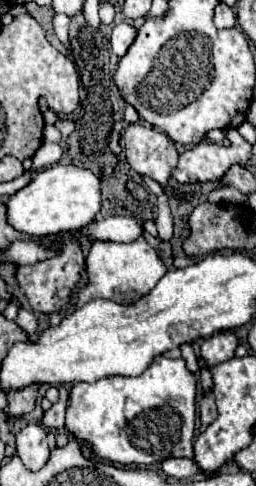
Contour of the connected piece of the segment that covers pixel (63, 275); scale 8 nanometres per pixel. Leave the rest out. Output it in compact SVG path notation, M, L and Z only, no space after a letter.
M70 240L70 244L66 244L66 248L62 248L62 254L58 254L56 258L44 260L42 264L32 264L26 268L18 268L18 284L20 290L26 294L32 310L36 314L50 314L50 312L58 312L68 304L68 298L72 294L72 288L78 284L80 280L80 272L84 268L84 256L80 250L80 244L74 244L74 240Z

